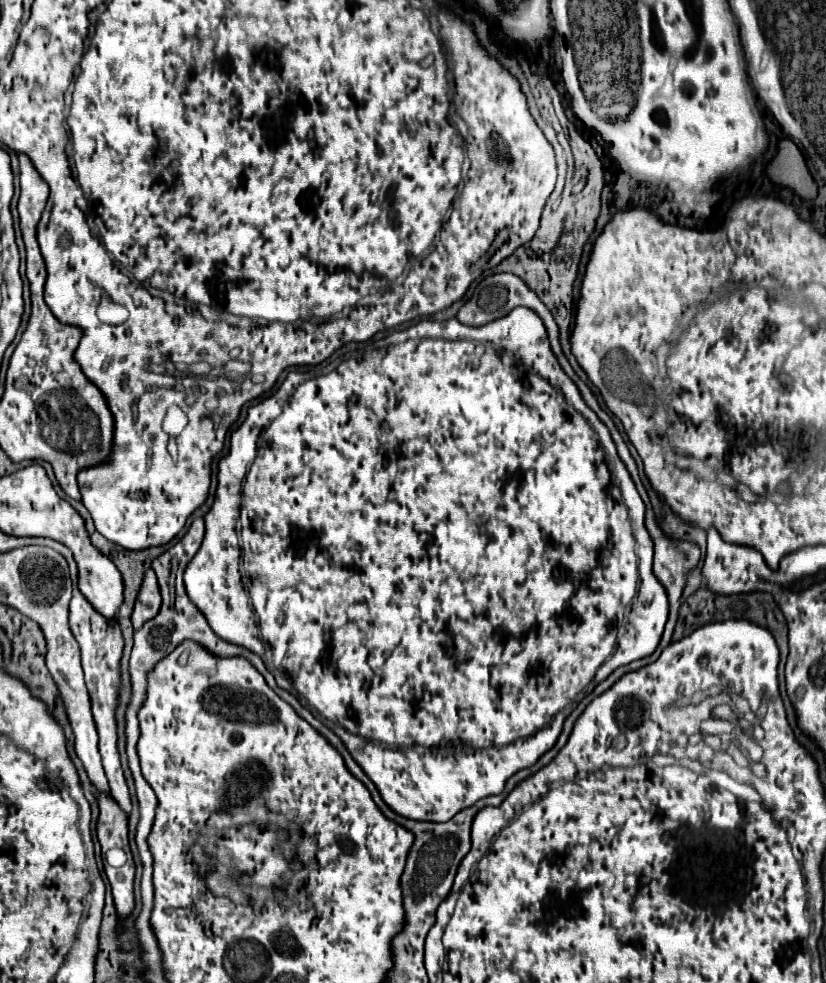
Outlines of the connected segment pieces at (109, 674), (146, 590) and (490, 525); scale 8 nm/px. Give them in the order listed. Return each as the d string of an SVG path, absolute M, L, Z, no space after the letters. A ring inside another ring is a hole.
M76 588L74 596L70 600L70 630L74 634L74 638L80 644L82 650L82 670L86 676L86 688L90 694L90 702L92 702L92 716L96 722L96 730L98 730L98 750L102 754L102 766L108 778L108 786L112 796L116 798L116 802L120 804L120 808L130 814L130 794L128 794L128 786L120 768L120 756L116 750L116 718L114 718L114 708L116 708L116 696L118 696L118 684L120 684L120 656L122 656L122 648L124 648L124 640L120 634L120 626L112 624L112 620L108 620L106 616L100 616L100 612L96 612L92 608L92 604L88 604L88 600L84 600L82 592Z
M148 568L148 572L144 574L144 580L142 580L140 594L136 598L134 612L132 612L134 630L140 630L146 620L154 618L160 610L160 604L162 604L162 598L160 598L160 588L158 588L158 582L156 582L156 574L154 574L152 568Z
M518 306L504 318L498 318L484 328L462 326L456 318L446 322L422 320L402 332L392 334L388 340L398 344L392 344L388 350L364 354L360 360L346 360L336 370L320 378L312 378L309 371L292 371L276 396L248 407L244 424L240 430L232 432L228 454L218 462L216 498L210 512L204 516L206 536L198 554L184 572L184 586L190 600L198 606L200 612L204 612L208 624L220 638L262 656L266 668L274 674L276 680L284 680L284 674L290 676L292 686L312 708L316 708L320 720L340 736L348 752L364 768L368 778L382 794L384 802L394 812L412 820L448 822L460 810L472 806L480 798L500 794L512 774L536 764L536 760L556 744L562 724L552 722L556 720L558 712L574 706L582 698L598 668L606 660L610 660L610 666L624 666L650 656L656 650L668 620L668 598L664 586L652 574L654 548L644 528L644 502L616 454L608 428L584 404L576 384L560 368L556 356L550 350L546 328L532 310ZM264 424L270 426L260 434ZM600 444L606 446L608 460L616 472L616 478L620 480L622 496L612 484L612 474L606 466ZM244 476L246 482L242 488L240 510L240 484ZM236 512L240 512L242 520L242 570L250 580L248 592L243 586L238 568L241 557L238 554ZM630 604L632 614L628 616L624 632L618 634ZM260 630L262 638L270 644L276 666L272 664L272 658L268 658L268 646L264 640L260 640Z

